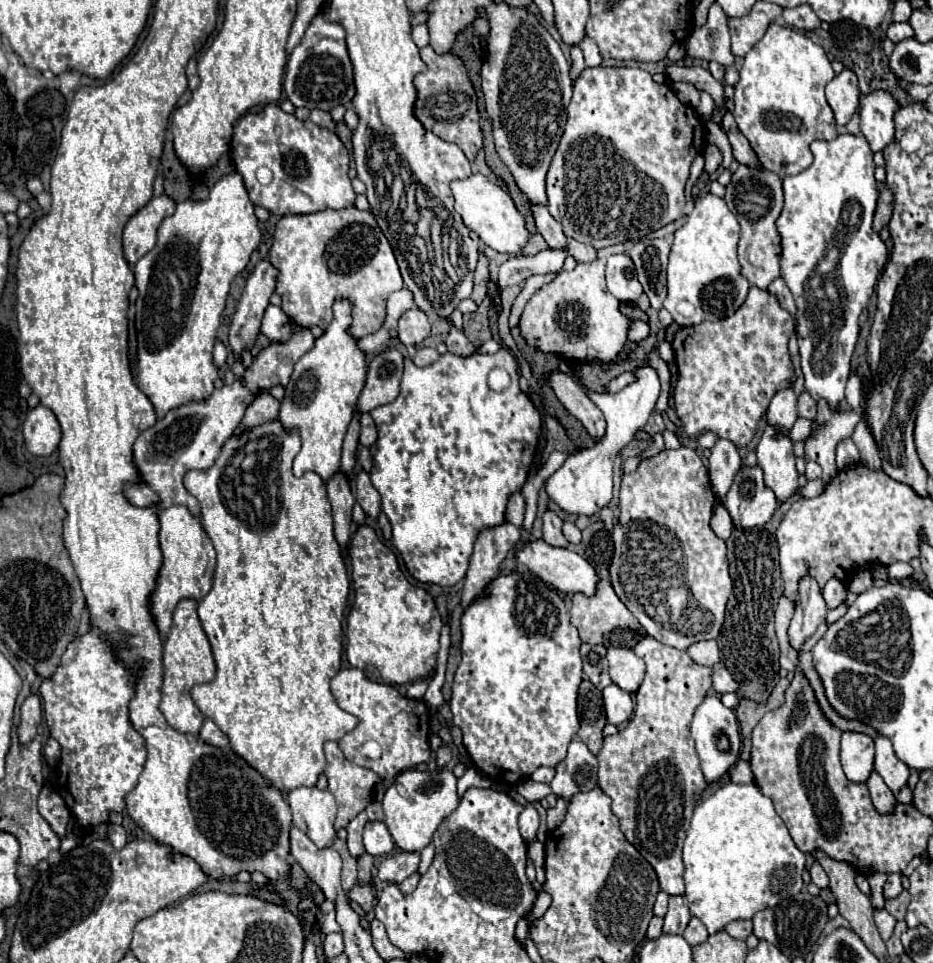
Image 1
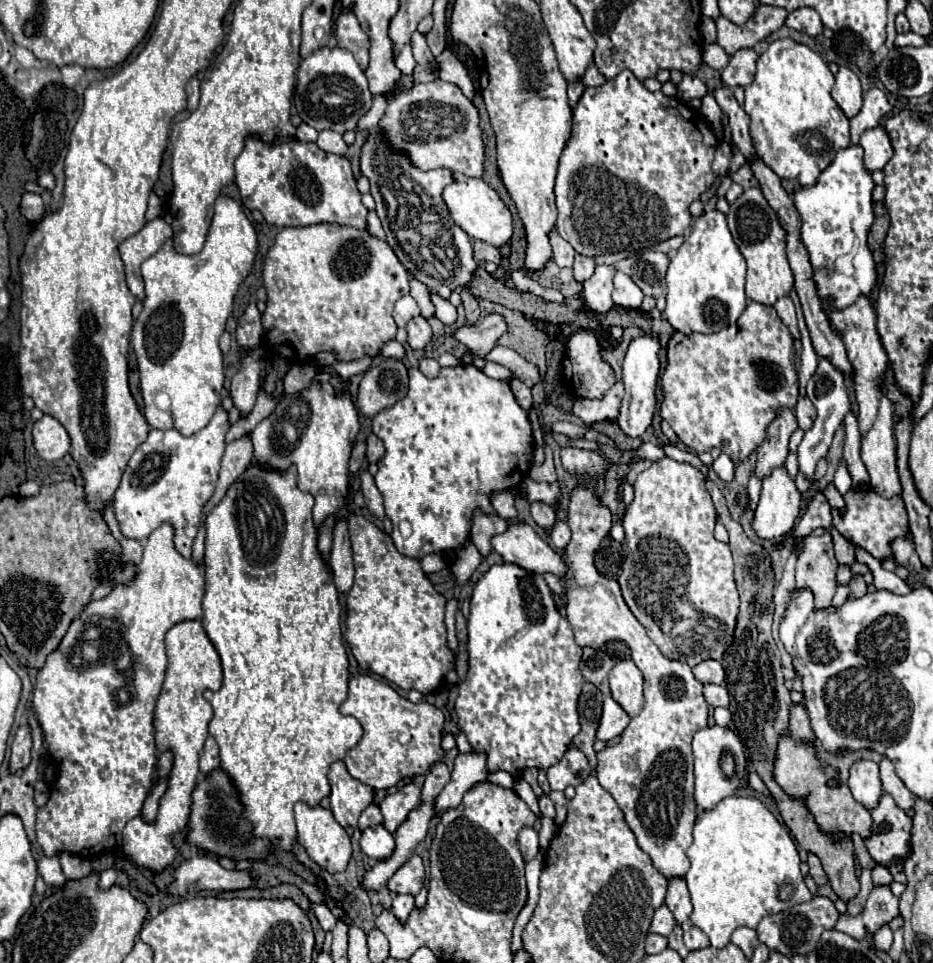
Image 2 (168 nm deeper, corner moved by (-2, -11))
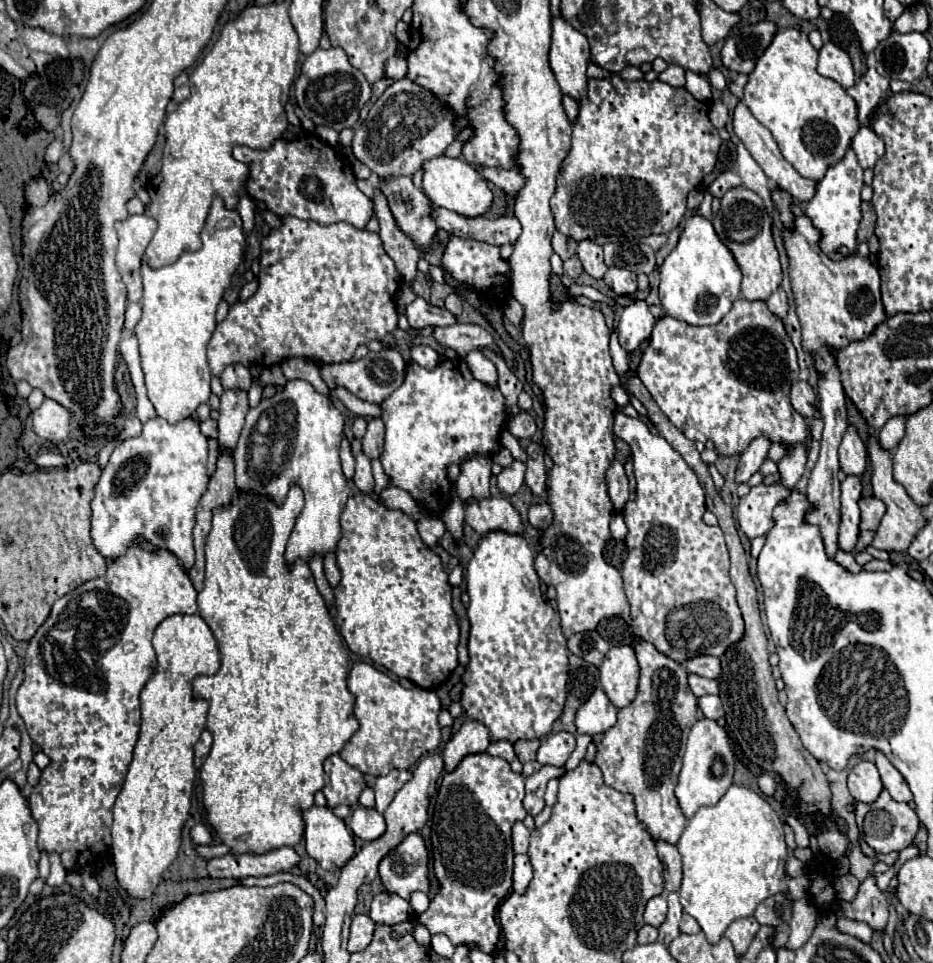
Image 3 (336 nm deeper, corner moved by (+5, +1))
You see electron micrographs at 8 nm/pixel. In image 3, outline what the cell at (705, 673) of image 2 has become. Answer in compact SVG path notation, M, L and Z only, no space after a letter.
M696 656L684 662L684 668L690 674L698 674L704 678L718 678L720 676L720 660L716 656Z

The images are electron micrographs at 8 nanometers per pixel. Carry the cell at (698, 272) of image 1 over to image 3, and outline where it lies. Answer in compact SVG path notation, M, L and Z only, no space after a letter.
M696 214L686 220L678 246L660 266L660 304L668 316L686 324L716 324L740 296L740 280L740 268L730 250L716 236L712 222Z

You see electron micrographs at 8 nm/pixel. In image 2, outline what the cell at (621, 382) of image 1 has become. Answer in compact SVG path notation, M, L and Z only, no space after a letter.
M615 382L603 398L577 398L573 414L579 416L587 426L603 420L615 420L619 414L619 400L623 398L623 382Z

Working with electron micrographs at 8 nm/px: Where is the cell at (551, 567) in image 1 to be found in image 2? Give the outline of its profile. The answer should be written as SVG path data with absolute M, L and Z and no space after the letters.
M523 522L509 524L507 532L493 536L491 544L495 552L503 556L505 562L519 564L529 572L535 572L541 576L545 572L551 572L559 580L563 580L567 574L567 564L561 558L561 554L553 550L547 542L543 542L537 536L537 532Z

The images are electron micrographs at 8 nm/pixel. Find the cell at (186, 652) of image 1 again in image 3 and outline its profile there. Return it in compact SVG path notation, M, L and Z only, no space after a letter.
M174 614L162 620L154 632L154 650L158 656L158 670L148 680L140 694L140 710L142 710L142 726L140 738L134 748L134 760L128 768L128 776L114 804L114 824L112 824L112 862L116 870L116 878L120 888L126 890L132 898L150 898L160 882L162 872L174 860L180 848L182 826L188 818L192 786L194 786L194 744L198 742L204 726L206 726L206 700L196 700L192 696L192 680L200 674L216 674L220 668L218 644L202 620L200 614Z

